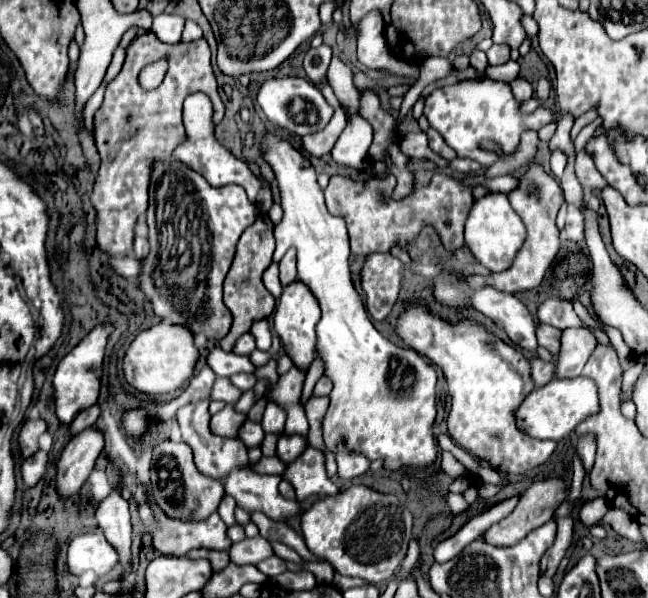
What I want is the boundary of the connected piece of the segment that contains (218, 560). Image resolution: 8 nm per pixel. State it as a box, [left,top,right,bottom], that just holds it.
[187,547,229,571]

